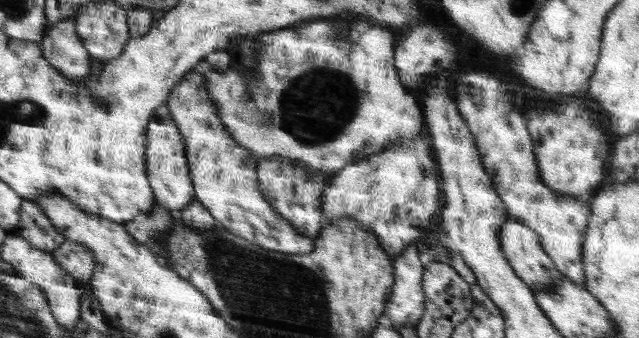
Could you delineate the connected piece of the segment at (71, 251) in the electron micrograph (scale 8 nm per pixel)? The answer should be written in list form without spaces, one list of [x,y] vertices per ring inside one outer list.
[[[65,240],[51,255],[71,277],[87,279],[96,267],[93,254],[80,243]]]

